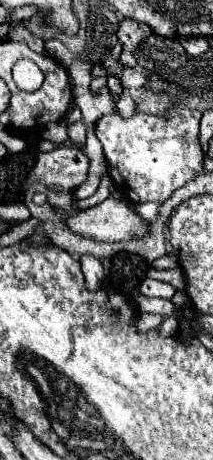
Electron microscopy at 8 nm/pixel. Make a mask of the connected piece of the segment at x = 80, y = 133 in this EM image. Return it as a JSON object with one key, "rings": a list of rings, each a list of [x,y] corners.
{"rings":[[[78,120],[78,122],[74,122],[72,126],[68,126],[68,136],[70,136],[70,140],[72,142],[78,142],[78,144],[84,144],[86,142],[86,124],[84,124],[84,120]]]}

